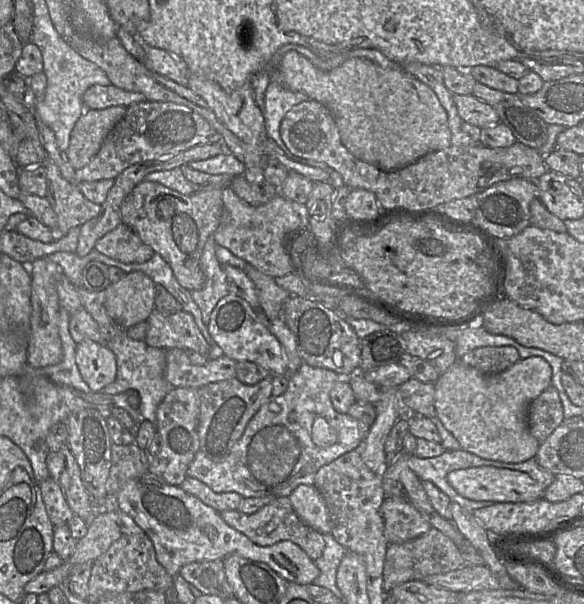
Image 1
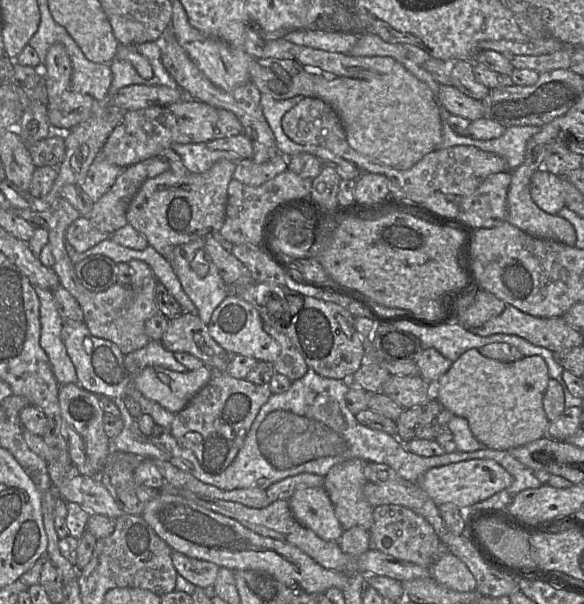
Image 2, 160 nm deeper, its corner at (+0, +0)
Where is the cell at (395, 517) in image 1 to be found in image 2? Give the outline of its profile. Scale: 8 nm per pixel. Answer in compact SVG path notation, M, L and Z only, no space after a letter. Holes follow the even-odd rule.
M397 504L376 506L373 509L373 520L370 530L371 548L423 567L431 567L439 557L441 541L434 528L411 509Z

